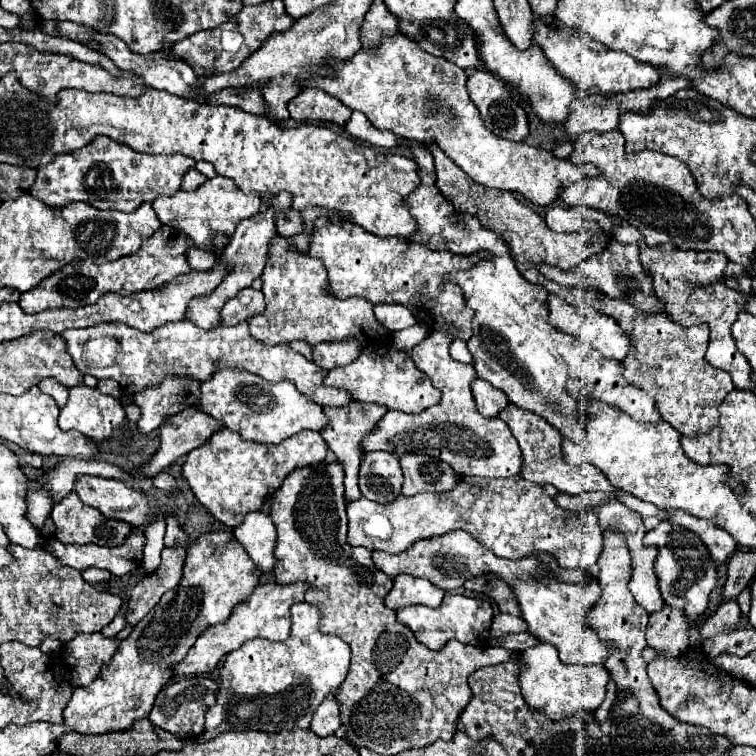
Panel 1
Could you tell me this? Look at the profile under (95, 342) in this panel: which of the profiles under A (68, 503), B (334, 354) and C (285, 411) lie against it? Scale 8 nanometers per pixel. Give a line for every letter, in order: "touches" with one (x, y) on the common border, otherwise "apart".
A: apart
B: touches (318, 365)
C: touches (267, 381)

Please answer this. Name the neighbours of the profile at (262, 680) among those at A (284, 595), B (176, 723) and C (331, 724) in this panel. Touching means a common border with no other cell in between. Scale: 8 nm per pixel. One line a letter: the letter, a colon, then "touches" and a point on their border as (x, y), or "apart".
A: touches (270, 639)
B: touches (207, 710)
C: touches (316, 709)

